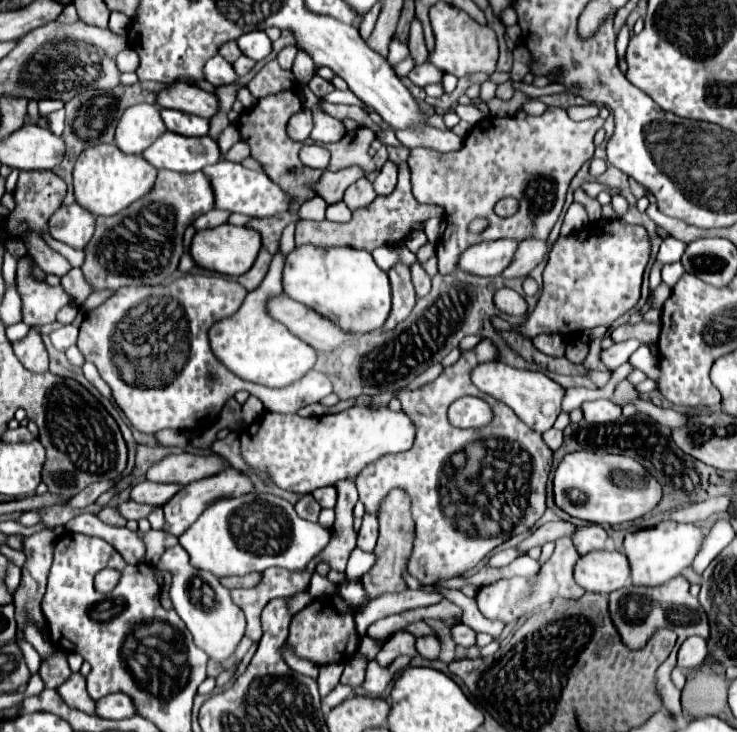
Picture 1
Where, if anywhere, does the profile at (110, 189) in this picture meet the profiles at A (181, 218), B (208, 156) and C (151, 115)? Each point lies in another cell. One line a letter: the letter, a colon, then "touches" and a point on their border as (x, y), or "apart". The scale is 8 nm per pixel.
A: touches (132, 201)
B: touches (149, 162)
C: touches (133, 153)

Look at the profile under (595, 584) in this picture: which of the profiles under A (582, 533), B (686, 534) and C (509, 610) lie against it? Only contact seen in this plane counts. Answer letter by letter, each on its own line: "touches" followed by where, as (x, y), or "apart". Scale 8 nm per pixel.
A: touches (594, 549)
B: touches (628, 563)
C: touches (573, 576)

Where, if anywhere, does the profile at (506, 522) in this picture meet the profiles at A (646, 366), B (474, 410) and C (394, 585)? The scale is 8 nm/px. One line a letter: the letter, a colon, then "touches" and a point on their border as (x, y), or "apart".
A: apart
B: touches (481, 399)
C: touches (411, 517)

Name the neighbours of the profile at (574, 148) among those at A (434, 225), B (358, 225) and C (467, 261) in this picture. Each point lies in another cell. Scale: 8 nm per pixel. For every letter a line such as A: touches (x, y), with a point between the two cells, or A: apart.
A: touches (444, 229)
B: touches (415, 197)
C: touches (484, 241)

